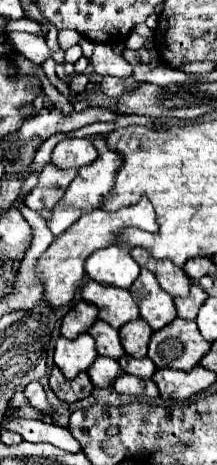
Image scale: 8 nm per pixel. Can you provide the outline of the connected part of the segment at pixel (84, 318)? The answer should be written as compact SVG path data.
M80 300L80 302L64 316L62 328L60 328L62 336L72 340L72 338L76 338L78 334L86 332L86 328L92 326L92 322L98 318L96 312L98 312L98 310L94 308L94 304Z

